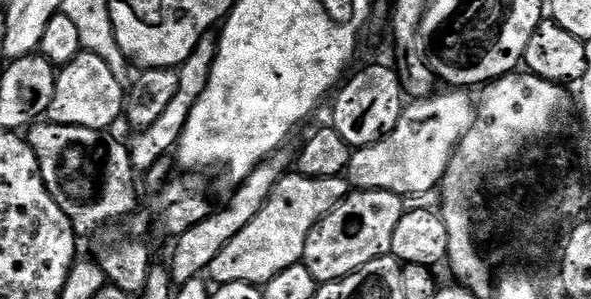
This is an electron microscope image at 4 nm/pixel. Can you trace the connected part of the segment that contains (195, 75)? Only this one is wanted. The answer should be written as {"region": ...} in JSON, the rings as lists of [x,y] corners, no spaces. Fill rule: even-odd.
{"region":[[[214,38],[202,39],[197,45],[197,49],[193,49],[191,56],[186,59],[182,67],[178,68],[180,84],[177,93],[173,96],[173,101],[165,109],[165,113],[162,113],[161,117],[153,122],[153,125],[149,125],[143,130],[136,130],[131,135],[133,137],[129,139],[129,150],[131,164],[134,165],[136,172],[146,173],[149,169],[153,169],[153,165],[157,165],[157,161],[167,159],[170,156],[170,151],[172,154],[178,148],[181,133],[189,121],[189,113],[193,113],[193,105],[197,105],[201,93],[205,91],[205,85],[211,76],[211,66],[218,48],[219,44]]]}

